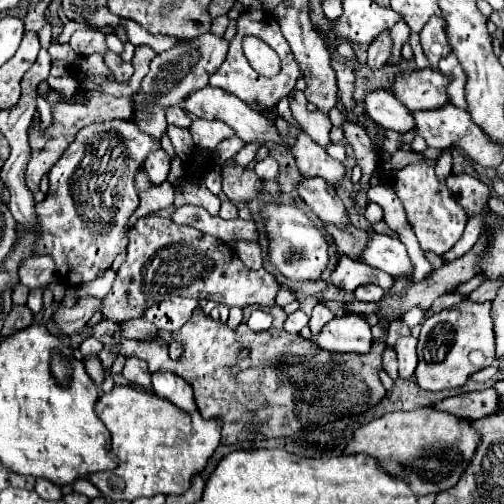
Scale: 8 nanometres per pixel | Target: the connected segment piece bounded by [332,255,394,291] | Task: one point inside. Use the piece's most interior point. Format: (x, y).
(348, 275)

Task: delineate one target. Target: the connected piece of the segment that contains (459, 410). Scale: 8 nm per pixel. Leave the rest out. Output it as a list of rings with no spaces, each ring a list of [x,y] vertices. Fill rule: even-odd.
[[[494,389],[474,391],[474,393],[462,393],[456,397],[448,397],[434,405],[438,411],[448,411],[452,415],[462,415],[470,421],[490,417],[496,411],[500,411],[500,395]]]

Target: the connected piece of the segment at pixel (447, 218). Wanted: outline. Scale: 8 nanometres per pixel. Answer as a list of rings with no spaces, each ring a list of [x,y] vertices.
[[[426,159],[422,163],[410,163],[410,165],[402,167],[400,171],[396,171],[394,181],[398,181],[398,199],[406,211],[410,227],[414,229],[414,233],[418,237],[422,251],[432,251],[436,255],[444,255],[462,237],[468,215],[456,203],[456,197],[446,187],[446,181],[440,181],[436,177],[434,165],[436,165],[434,159]]]

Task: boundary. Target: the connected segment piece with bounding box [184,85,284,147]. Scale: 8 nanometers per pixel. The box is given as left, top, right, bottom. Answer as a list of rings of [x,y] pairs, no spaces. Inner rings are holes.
[[[204,87],[200,91],[196,91],[194,95],[190,95],[186,101],[184,101],[184,109],[194,115],[194,117],[202,117],[202,119],[218,119],[218,121],[224,121],[226,125],[230,125],[236,133],[238,139],[242,139],[246,145],[248,143],[258,143],[258,145],[266,145],[268,141],[284,147],[282,143],[282,137],[274,125],[274,121],[266,119],[262,113],[258,111],[252,111],[244,101],[236,99],[236,95],[228,95],[226,91],[220,91],[216,87]]]

